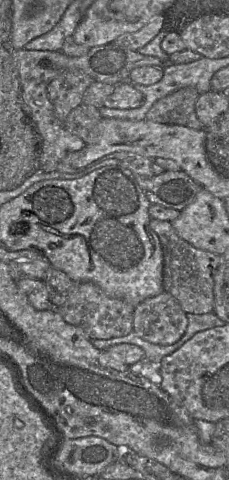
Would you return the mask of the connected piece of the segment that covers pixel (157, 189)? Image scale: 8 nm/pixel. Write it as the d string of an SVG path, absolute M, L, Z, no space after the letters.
M165 171L165 173L152 178L152 188L146 192L146 196L152 205L182 211L194 201L201 189L202 187L184 171Z

